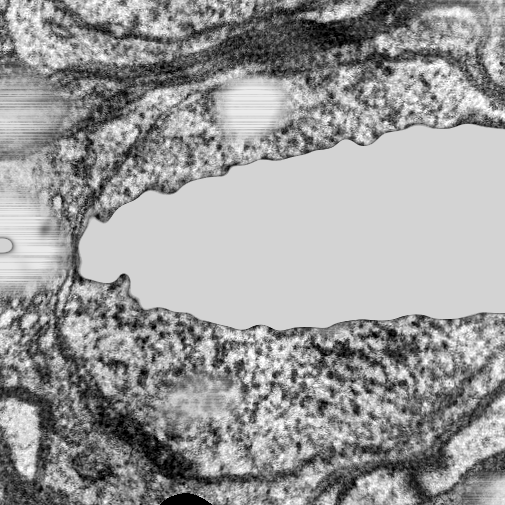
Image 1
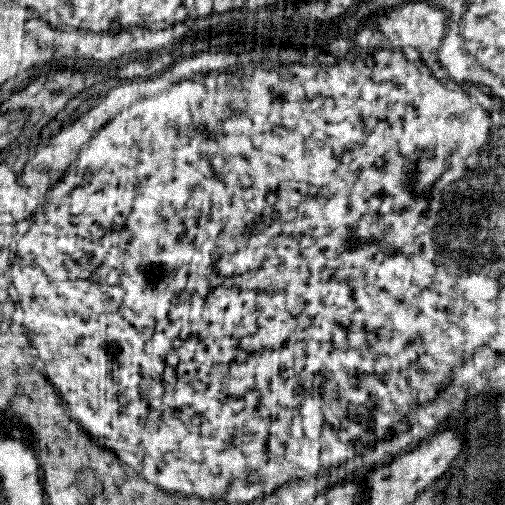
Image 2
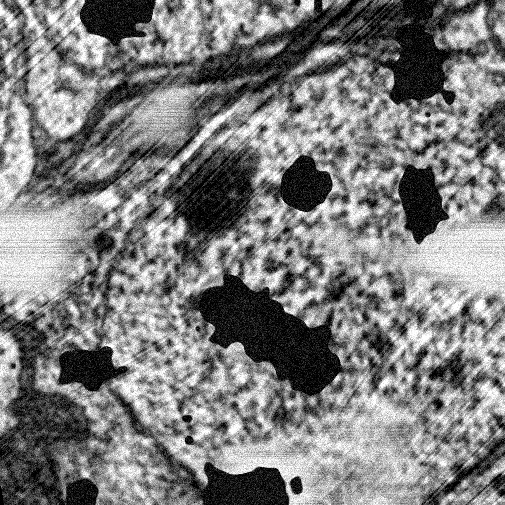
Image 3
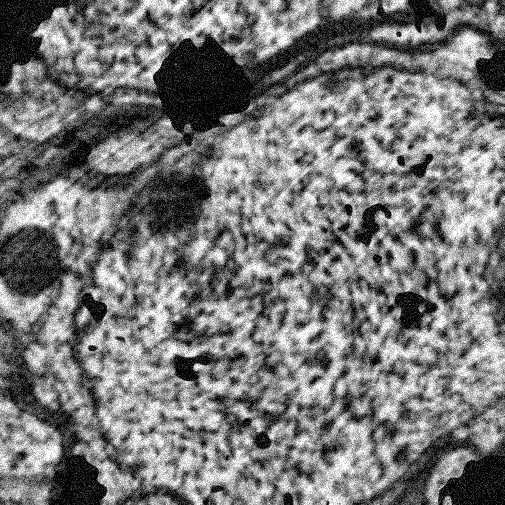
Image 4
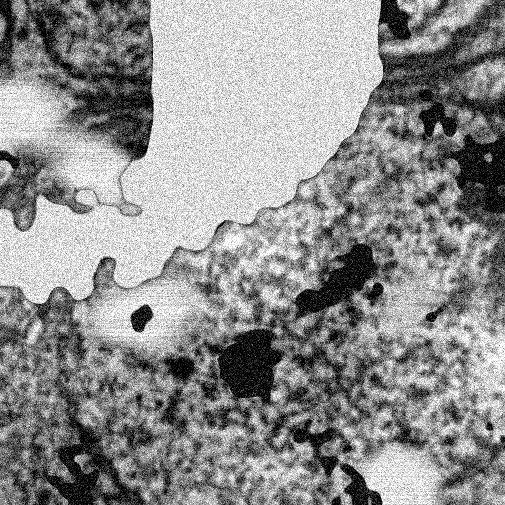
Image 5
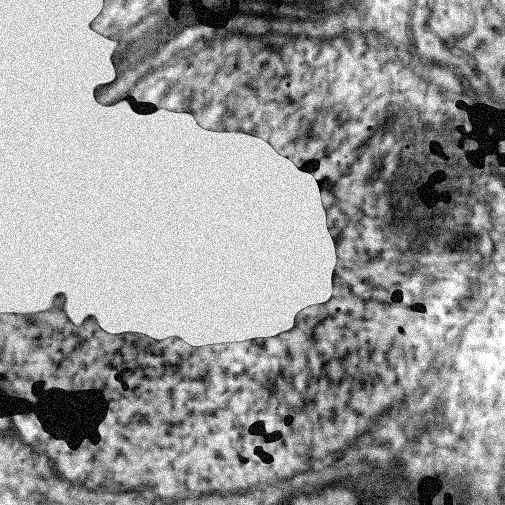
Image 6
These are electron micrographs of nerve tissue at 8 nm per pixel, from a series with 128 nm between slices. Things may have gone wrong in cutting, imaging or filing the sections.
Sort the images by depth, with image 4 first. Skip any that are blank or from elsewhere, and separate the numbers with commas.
4, 3, 5, 6, 2, 1

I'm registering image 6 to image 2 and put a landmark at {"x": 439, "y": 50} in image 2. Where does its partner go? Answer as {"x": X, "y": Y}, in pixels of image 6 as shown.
{"x": 402, "y": 33}

